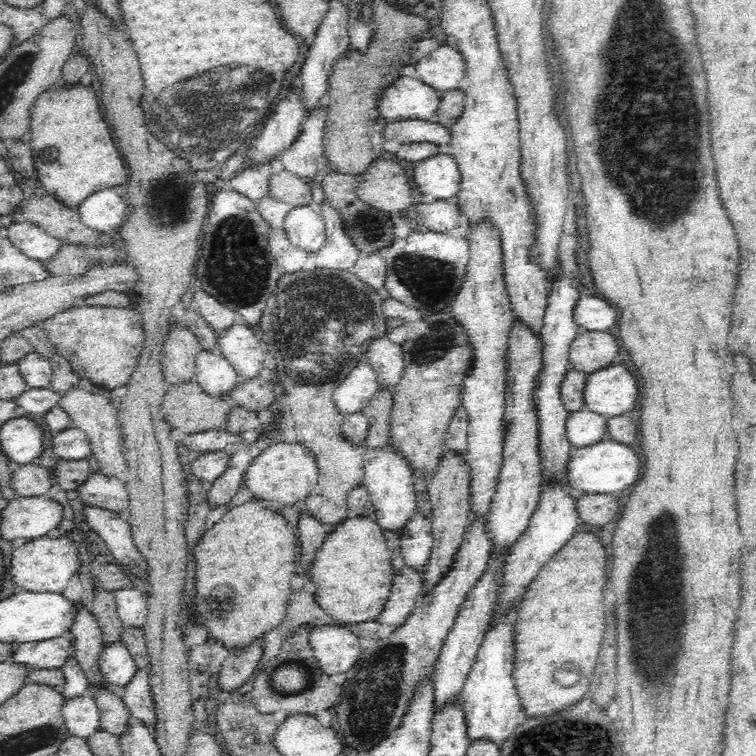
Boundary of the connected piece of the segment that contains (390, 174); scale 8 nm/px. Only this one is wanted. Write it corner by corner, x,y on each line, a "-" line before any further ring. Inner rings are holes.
380,157
373,160
372,164
369,164
368,168
357,176
359,182
357,190
358,198
376,210
383,210
384,212
406,210
412,204
412,198
414,198
415,194
410,194
414,190
410,186
410,180
408,180
404,168
398,162
400,162
398,158
384,160
383,157

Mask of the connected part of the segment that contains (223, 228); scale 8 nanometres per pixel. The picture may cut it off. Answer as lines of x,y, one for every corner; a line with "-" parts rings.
234,189
218,190
211,206
203,222
204,242
194,266
196,278
206,293
236,312
248,325
260,327
268,300
284,274
272,258
269,224
258,212
257,204

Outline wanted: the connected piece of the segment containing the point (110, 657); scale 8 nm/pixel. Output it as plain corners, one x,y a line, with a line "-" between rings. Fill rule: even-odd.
120,641
105,645
100,653
99,667
110,686
125,687
137,671
131,652

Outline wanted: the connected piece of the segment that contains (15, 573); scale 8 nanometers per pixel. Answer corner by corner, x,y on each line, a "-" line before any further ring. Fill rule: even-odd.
45,535
32,539
23,544
21,548
13,550
10,579
14,586
30,592
64,592
69,580
80,570
80,550
78,539
70,536
48,538

